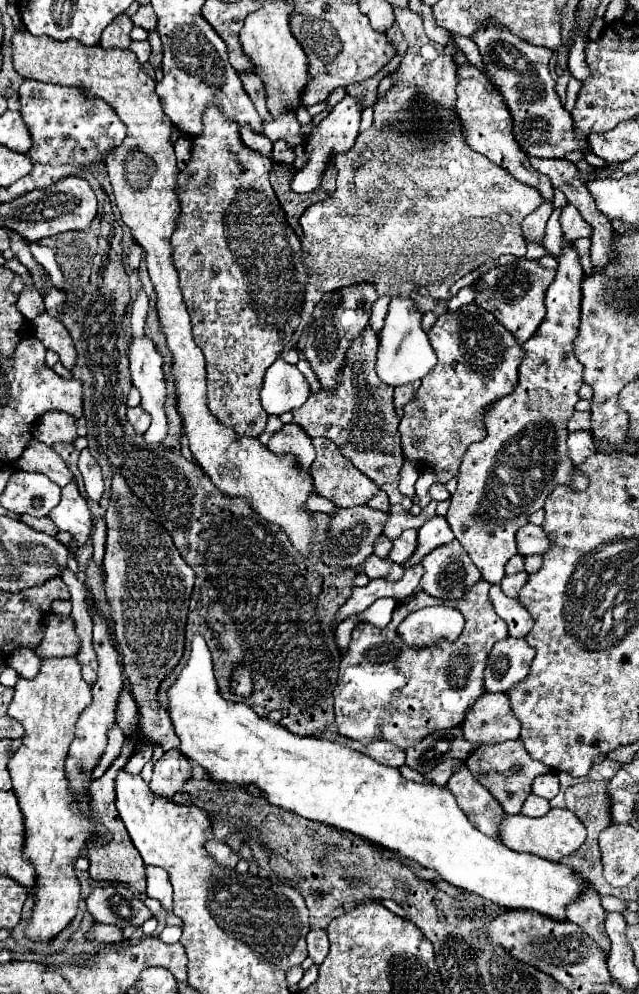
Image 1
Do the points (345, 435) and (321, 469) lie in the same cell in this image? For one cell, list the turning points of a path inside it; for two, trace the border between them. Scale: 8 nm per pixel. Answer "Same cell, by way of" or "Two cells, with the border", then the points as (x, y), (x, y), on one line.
Two cells, with the border (312, 438), (326, 437), (333, 441), (341, 450), (341, 453), (363, 475), (369, 477), (380, 490)

